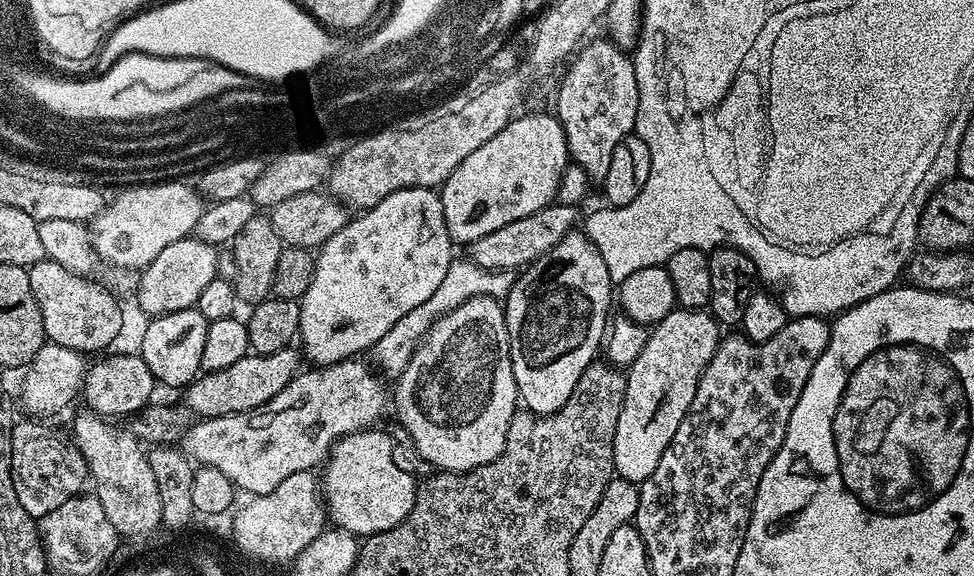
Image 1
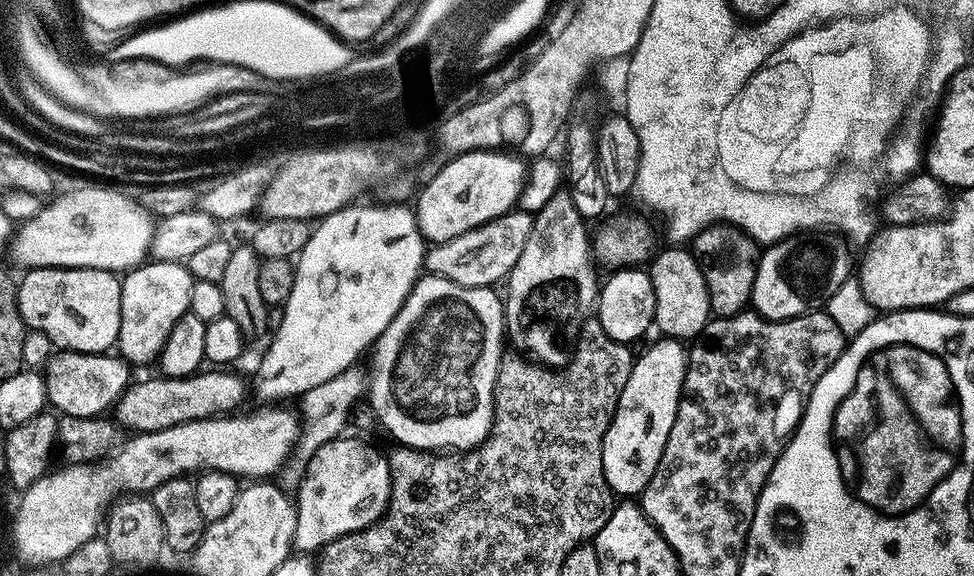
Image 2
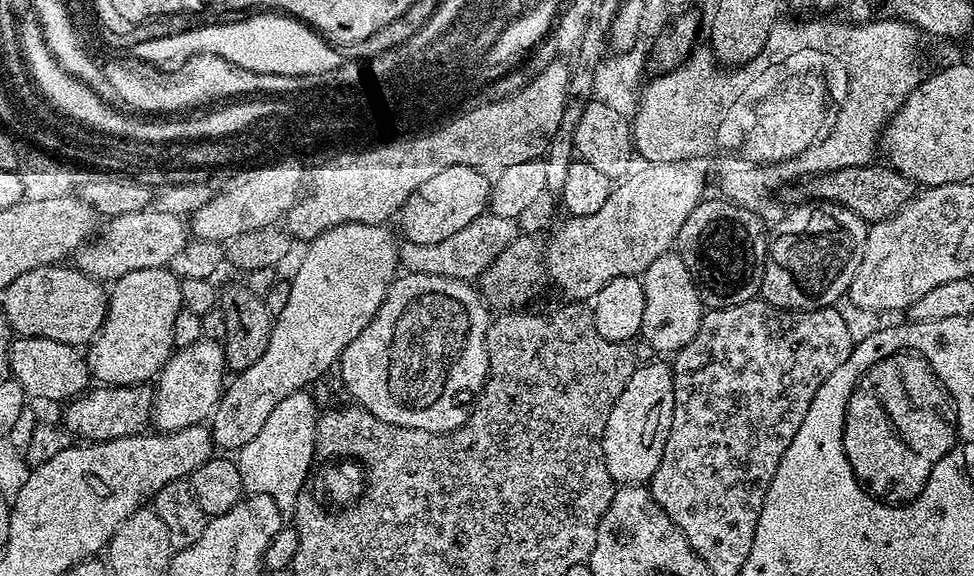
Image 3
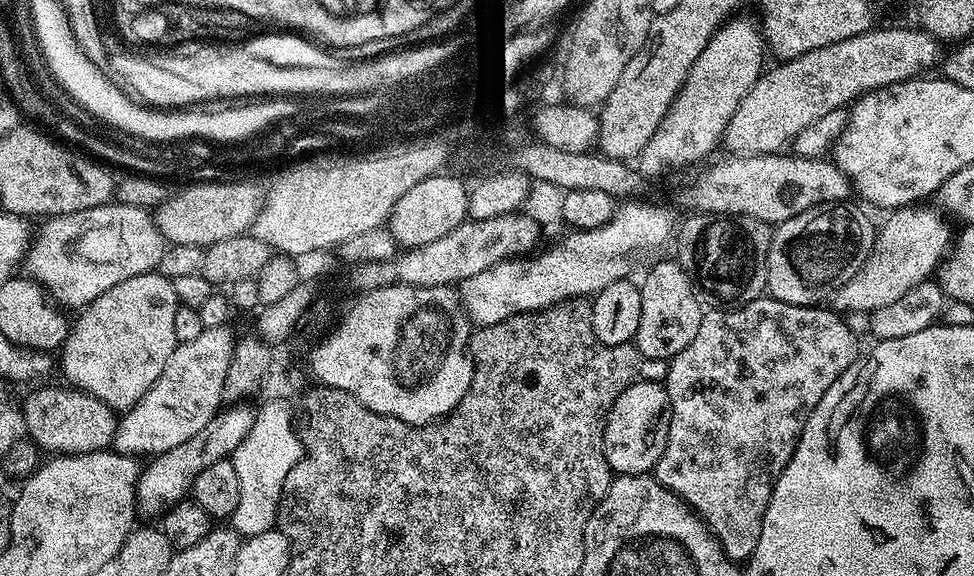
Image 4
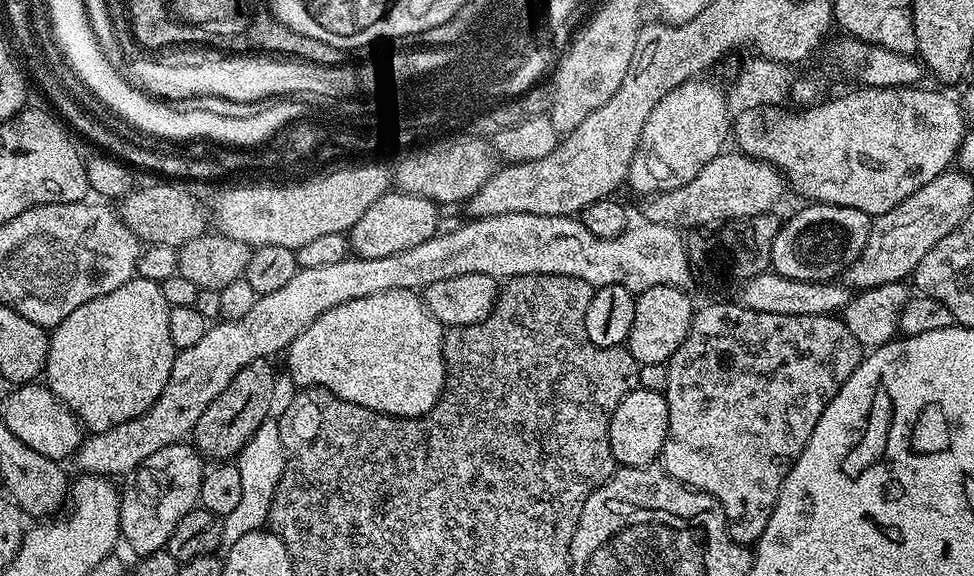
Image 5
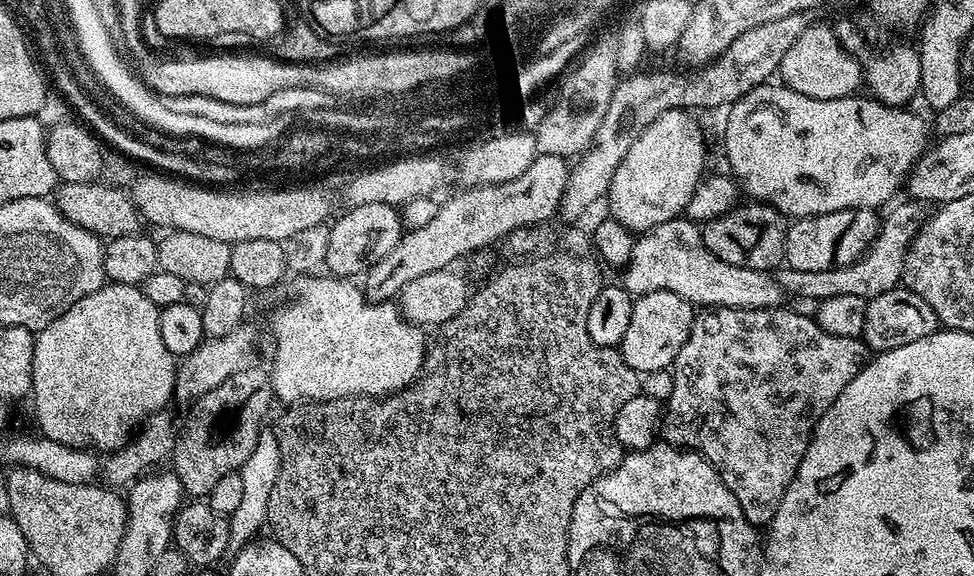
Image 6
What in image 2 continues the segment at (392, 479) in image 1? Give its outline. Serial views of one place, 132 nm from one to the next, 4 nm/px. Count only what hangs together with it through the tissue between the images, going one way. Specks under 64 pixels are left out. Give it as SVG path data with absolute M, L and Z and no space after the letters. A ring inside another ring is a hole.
M337 438L335 440L327 440L324 445L315 449L311 454L312 457L308 460L308 465L304 468L305 480L300 484L300 493L295 493L294 503L296 506L296 539L295 547L301 553L312 554L317 550L323 549L325 546L333 544L338 538L348 536L351 532L360 532L363 528L369 528L371 524L376 523L381 516L388 510L389 501L392 499L392 470L388 465L388 456L385 453L380 453L372 444L367 444L364 440L344 440L345 438Z

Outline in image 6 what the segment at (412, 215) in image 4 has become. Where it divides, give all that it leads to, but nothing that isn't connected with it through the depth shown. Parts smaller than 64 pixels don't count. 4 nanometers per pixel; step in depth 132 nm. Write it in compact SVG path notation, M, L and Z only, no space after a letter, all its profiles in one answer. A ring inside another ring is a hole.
M390 204L348 208L338 216L331 221L330 246L326 246L326 268L336 278L356 278L373 268L390 254L390 250L394 250L394 246L398 246L406 231L401 223L401 213Z

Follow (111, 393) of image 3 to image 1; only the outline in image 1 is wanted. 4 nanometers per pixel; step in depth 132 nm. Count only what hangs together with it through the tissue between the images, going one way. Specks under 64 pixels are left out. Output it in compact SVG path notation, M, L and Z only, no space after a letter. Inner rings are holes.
M289 346L265 356L249 354L238 358L234 366L226 366L226 370L204 372L183 389L183 403L200 418L229 416L254 410L270 402L270 398L274 398L274 394L278 394L278 390L286 387L296 377L297 372L301 371L302 356L294 349L295 347Z

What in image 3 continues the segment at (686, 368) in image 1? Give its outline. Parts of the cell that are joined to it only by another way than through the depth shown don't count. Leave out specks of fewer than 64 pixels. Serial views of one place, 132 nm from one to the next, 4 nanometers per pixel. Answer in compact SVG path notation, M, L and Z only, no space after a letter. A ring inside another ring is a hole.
M641 363L630 382L626 382L626 390L618 394L618 402L614 402L610 418L606 418L606 430L602 438L606 470L617 485L643 485L651 481L654 470L658 470L662 450L670 434L673 414L674 382L671 367L667 363Z

